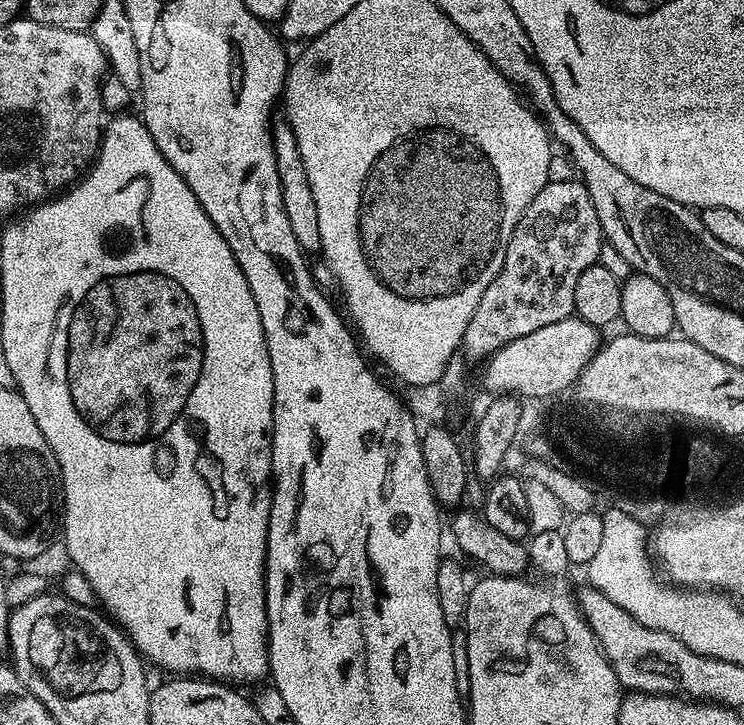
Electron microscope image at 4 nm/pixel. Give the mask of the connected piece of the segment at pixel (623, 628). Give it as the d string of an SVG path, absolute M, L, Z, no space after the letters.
M584 586L578 592L580 612L596 635L600 649L606 654L621 689L645 692L655 696L679 696L693 702L711 702L723 706L728 698L728 662L694 654L678 638L650 626L642 626L638 618L626 614L618 602L610 602L606 594Z

